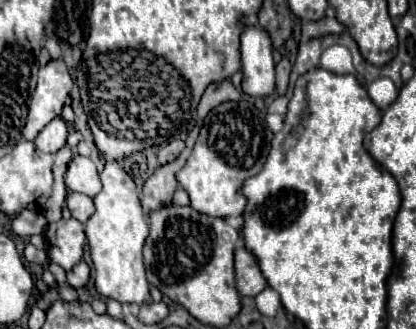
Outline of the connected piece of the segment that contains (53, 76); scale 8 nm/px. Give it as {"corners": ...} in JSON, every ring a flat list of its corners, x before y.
{"corners":[[51,59,39,69,37,89,31,97,29,117,23,129,23,137,33,141,39,131,55,117,61,115,61,107,73,87,71,75,61,59]]}

